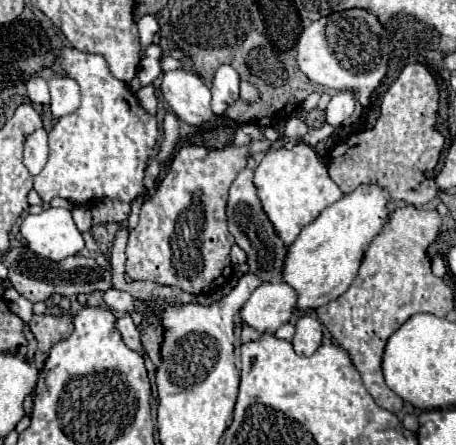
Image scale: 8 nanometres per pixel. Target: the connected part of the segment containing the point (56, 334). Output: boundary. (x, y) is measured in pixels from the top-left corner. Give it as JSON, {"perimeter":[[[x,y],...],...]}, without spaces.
{"perimeter":[[[32,315],[30,329],[32,329],[32,333],[38,341],[38,349],[36,349],[36,355],[34,355],[34,367],[36,369],[42,369],[52,345],[62,339],[58,325],[60,325],[60,317],[50,319],[50,317],[42,317],[42,315]]]}

